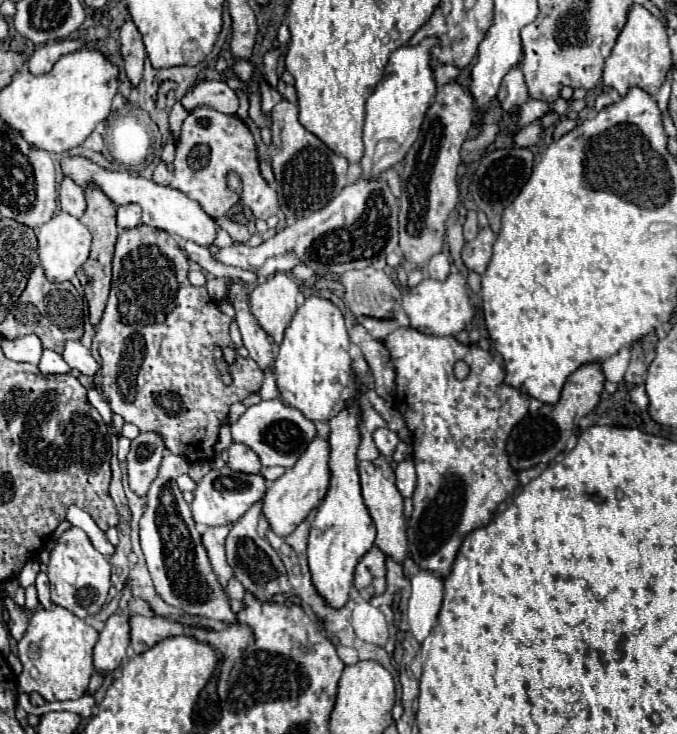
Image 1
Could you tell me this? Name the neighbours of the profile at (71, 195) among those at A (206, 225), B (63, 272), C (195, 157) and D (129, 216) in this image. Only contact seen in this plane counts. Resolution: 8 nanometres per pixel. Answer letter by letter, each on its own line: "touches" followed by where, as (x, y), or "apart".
A: touches (74, 180)
B: touches (69, 213)
C: apart
D: apart

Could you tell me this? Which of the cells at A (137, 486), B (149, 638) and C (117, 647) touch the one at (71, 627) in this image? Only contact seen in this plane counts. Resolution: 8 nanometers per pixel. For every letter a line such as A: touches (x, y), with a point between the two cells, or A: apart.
A: apart
B: apart
C: touches (92, 653)

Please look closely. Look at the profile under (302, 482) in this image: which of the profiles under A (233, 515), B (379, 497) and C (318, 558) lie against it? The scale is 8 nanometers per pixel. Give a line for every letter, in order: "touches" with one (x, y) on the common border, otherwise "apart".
A: touches (265, 491)
B: apart
C: touches (330, 474)

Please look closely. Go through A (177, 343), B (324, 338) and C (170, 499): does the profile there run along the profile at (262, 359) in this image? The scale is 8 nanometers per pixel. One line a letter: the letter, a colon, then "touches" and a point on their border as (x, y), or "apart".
A: touches (256, 363)
B: touches (275, 357)
C: apart

